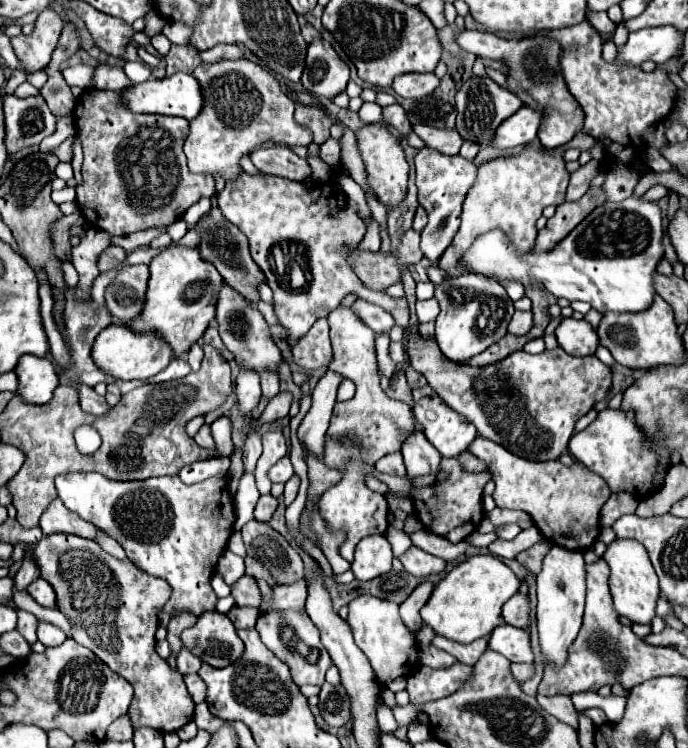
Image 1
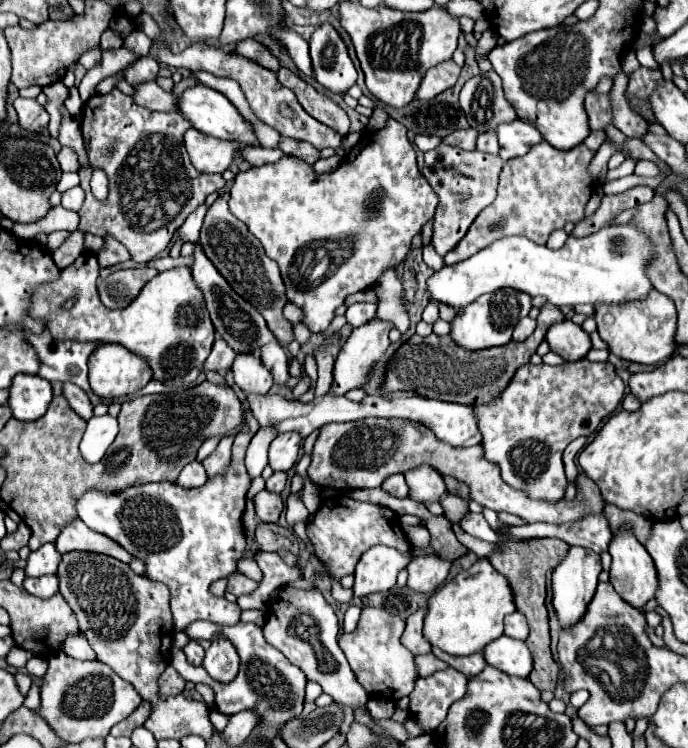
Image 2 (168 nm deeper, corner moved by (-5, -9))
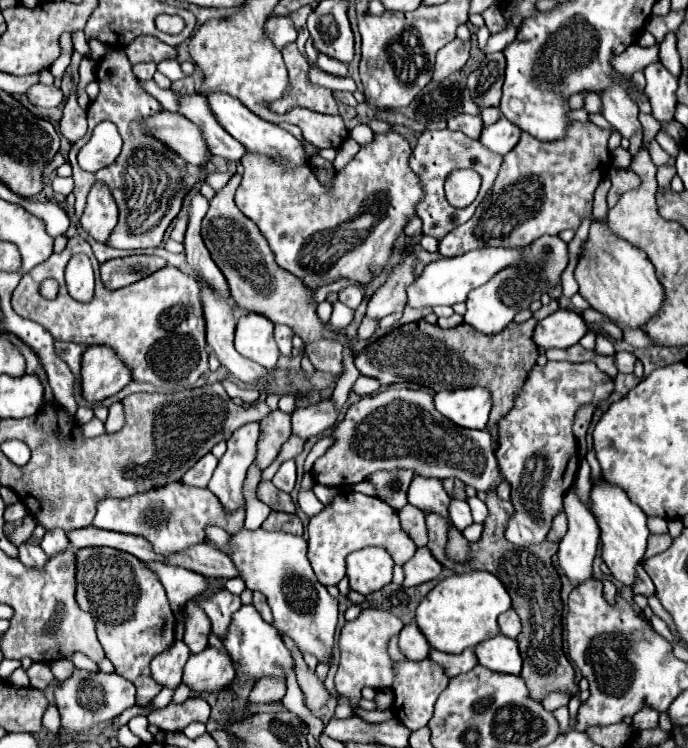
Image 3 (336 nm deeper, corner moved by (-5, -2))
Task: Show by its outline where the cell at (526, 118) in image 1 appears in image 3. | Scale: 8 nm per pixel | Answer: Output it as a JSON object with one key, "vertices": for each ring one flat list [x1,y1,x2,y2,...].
{"vertices":[[502,116,496,124,482,130,480,142,486,148,490,148,492,152,504,156,516,146,516,142,520,140,520,134,522,134,522,130,516,124,512,124,508,118]]}

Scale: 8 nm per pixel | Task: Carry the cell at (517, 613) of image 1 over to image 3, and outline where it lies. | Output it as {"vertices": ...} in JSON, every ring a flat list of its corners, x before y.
{"vertices":[[514,608,506,610,500,618,498,618,498,624,500,624,500,632,508,638,516,638,522,630,522,624,520,624,520,616,516,614]]}

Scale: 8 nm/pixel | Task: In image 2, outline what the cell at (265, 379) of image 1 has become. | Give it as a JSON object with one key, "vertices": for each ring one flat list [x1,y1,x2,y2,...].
{"vertices":[[278,341,266,343,260,349,260,357,262,357,264,365,272,371,276,385,284,385,290,379,290,375,288,375,288,357,286,357,286,351,282,349,282,345]]}

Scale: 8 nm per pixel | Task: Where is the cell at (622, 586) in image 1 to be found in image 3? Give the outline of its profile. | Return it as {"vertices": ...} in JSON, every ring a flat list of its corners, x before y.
{"vertices":[[602,480,592,488,590,500,592,500,592,514,596,516,602,530,602,558,608,564,612,578,624,586,634,586,638,580,636,568,644,558,646,538,650,534,646,526,646,514,634,502,628,500,622,488,610,486]]}

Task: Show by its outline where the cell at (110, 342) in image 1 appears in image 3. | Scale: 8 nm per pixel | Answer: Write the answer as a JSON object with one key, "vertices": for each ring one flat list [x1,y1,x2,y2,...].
{"vertices":[[88,346,82,356,82,396,88,402,102,402,104,398,120,392,130,380,132,370,108,346]]}

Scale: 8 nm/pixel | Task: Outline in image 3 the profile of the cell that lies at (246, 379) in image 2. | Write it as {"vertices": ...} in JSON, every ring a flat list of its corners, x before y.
{"vertices":[[252,312,242,314,236,324,236,350,266,370,274,370,280,354,272,330,274,324,268,318]]}

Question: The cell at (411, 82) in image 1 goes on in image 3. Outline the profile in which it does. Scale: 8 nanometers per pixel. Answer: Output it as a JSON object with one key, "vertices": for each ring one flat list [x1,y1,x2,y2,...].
{"vertices":[[460,38,452,40,446,44,438,54,436,54,436,64,434,64,434,76,432,80,444,80,452,72,460,70,470,54,470,42,462,42]]}

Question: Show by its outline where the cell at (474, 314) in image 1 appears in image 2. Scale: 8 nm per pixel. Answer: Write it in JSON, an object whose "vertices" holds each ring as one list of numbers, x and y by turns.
{"vertices":[[514,289,492,291,458,311,456,319,452,321,450,335,458,345,464,345,464,349,486,349,494,345,506,345,512,339,512,329,518,323,520,315,528,315,530,307,532,307,532,297,524,291,514,291]]}

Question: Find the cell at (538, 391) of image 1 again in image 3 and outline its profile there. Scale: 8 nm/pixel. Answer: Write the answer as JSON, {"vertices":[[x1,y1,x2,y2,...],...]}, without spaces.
{"vertices":[[594,362,536,364,516,396,514,408,496,424,498,448,494,454,504,480,512,488,510,500,516,510,506,528,506,538,512,544,538,544,550,532,552,518,562,510,562,498,572,488,578,470,576,436,572,432,576,412,588,404,600,406,612,394,612,384,614,380,600,372]]}

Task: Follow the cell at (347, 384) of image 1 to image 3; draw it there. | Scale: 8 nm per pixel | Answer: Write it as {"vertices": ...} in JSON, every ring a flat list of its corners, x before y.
{"vertices":[[360,376,360,378,354,382,354,386,352,386,352,392,360,394,360,396,368,396,368,394,376,392,378,388,380,388,378,380,372,380,372,378,368,378,368,376]]}

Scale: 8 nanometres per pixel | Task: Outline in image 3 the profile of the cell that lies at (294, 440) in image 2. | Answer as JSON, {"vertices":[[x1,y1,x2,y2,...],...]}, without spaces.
{"vertices":[[330,398,320,404,312,404,306,408,296,408,292,412,292,434,308,440,310,436,318,436,324,430,330,430,338,420,338,412,334,410]]}

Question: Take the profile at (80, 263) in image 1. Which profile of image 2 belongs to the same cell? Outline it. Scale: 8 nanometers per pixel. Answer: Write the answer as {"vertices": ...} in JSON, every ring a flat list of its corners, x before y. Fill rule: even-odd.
{"vertices":[[82,253,72,265,60,269,60,277,56,281,36,287,30,297,28,313,34,319,40,319,54,339,122,345,130,353,148,361,156,381,176,389,190,387,202,373,202,365,210,355,214,325,208,309,204,307,200,289,192,283,192,275,188,275,188,267,158,273,124,309,108,309,102,305,96,291,98,269,96,255],[72,295,78,297,76,305,72,309,64,309,64,301]]}

